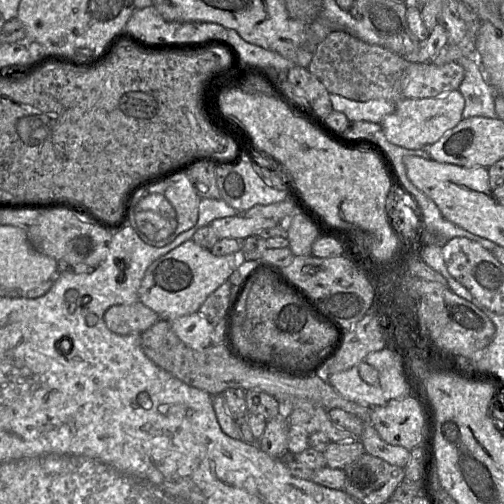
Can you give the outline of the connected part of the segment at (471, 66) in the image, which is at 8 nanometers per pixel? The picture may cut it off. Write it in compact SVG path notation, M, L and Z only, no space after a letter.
M462 57L457 62L464 68L464 79L458 89L465 100L463 118L497 118L494 106L496 92L486 76L482 75L474 61L468 57Z

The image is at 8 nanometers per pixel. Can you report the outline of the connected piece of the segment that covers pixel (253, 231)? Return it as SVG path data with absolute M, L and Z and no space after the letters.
M230 216L215 219L209 226L218 239L233 238L243 241L250 236L257 235L259 230L273 228L279 223L280 221L264 217Z

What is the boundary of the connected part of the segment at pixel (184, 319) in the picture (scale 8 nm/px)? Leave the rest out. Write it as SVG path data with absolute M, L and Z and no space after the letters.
M198 312L176 318L170 325L179 339L192 349L202 350L211 345L212 324Z

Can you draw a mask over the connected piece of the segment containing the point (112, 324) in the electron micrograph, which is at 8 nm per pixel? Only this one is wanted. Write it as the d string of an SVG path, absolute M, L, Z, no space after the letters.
M140 301L113 305L104 314L108 329L119 335L142 334L159 319L157 313Z

